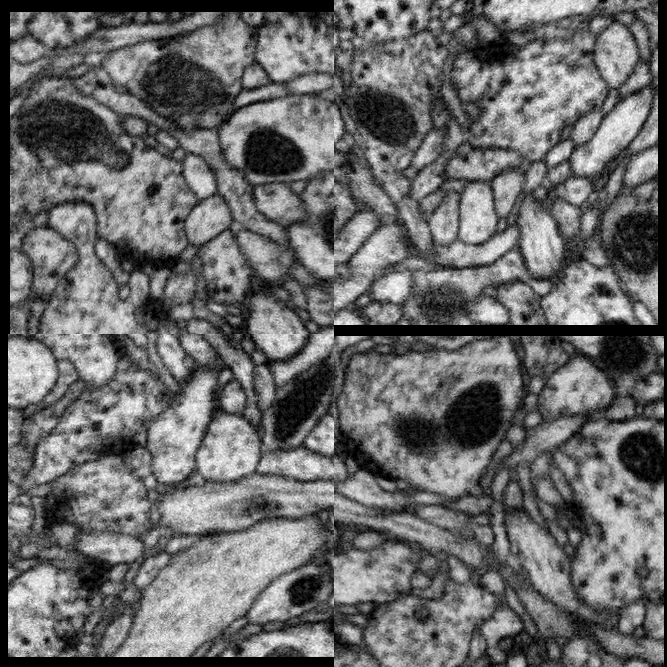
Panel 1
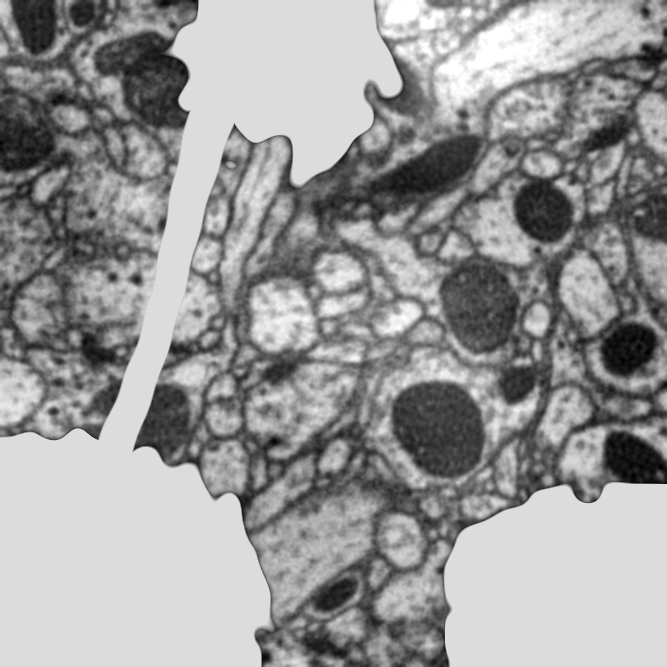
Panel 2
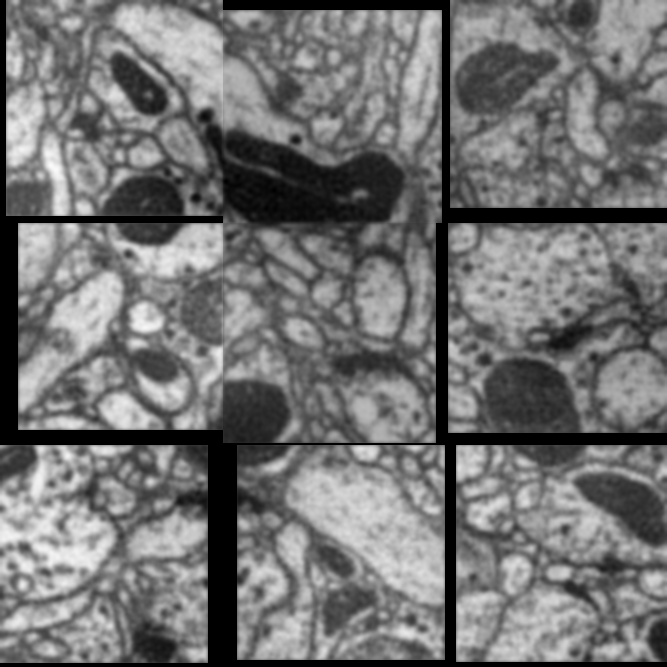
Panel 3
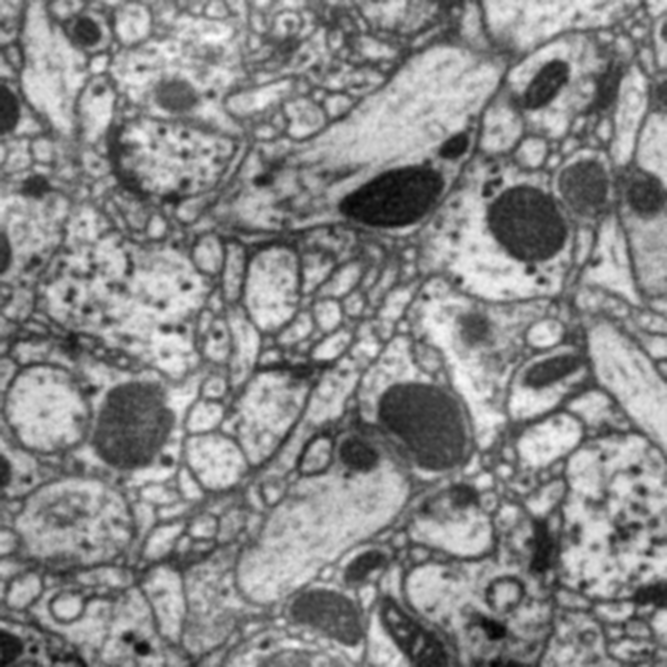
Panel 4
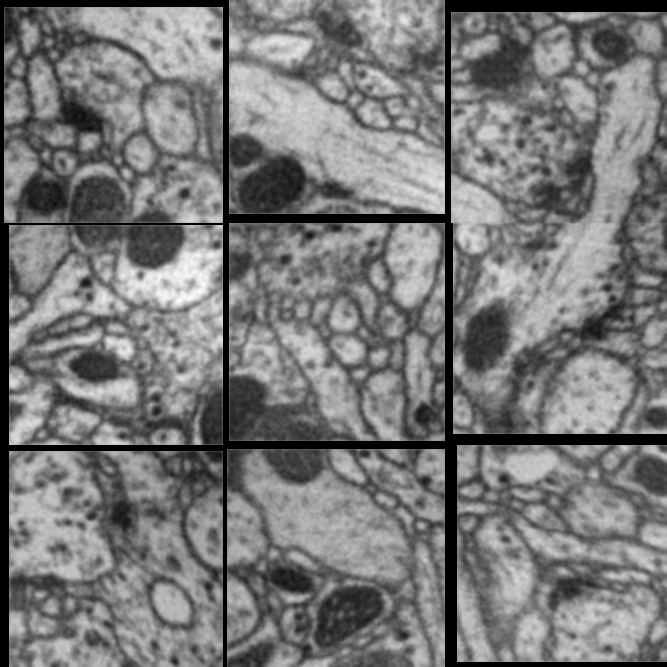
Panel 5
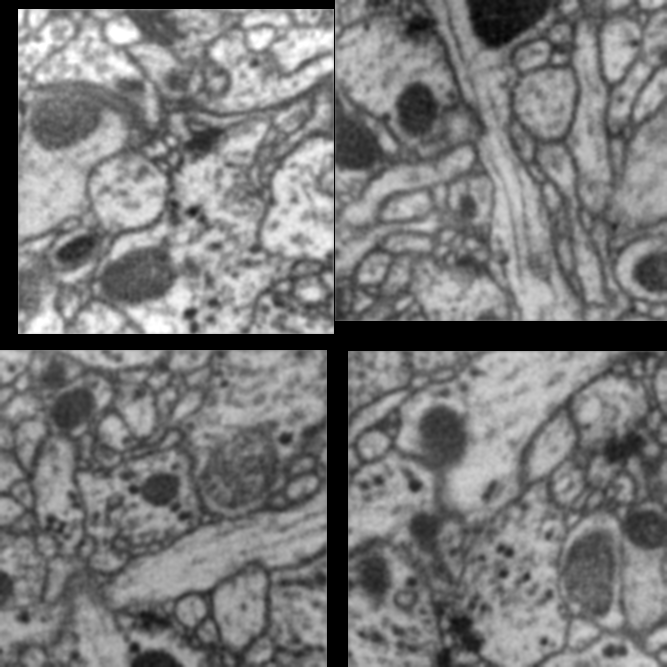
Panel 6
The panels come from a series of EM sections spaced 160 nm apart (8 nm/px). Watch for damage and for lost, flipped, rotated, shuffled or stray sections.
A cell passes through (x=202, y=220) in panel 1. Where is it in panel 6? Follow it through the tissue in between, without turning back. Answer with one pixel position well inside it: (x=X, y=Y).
(x=192, y=611)

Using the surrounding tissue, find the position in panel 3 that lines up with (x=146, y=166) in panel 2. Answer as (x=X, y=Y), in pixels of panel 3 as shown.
(x=504, y=151)

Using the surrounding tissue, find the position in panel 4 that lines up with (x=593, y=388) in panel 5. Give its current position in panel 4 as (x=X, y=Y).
(x=43, y=400)

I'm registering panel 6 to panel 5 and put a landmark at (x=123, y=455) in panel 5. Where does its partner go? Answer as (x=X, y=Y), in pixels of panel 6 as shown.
(x=245, y=138)

